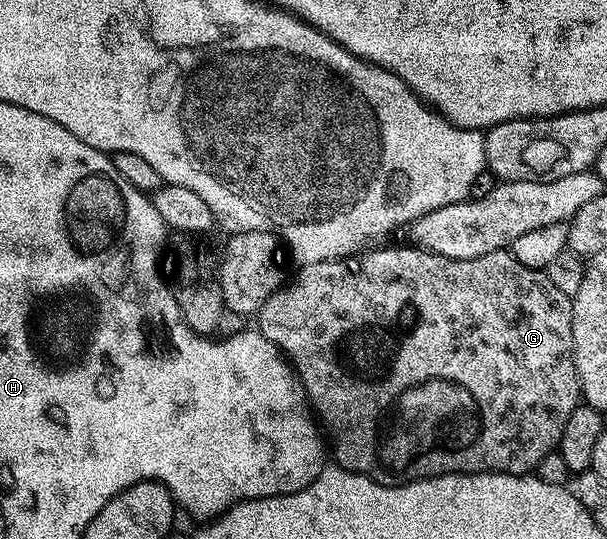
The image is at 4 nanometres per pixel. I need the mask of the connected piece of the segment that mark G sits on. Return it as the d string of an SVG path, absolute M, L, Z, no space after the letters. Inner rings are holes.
M374 247L361 255L355 255L336 261L321 261L320 263L312 263L311 265L302 265L301 268L299 268L299 273L294 277L294 282L292 282L291 285L284 286L283 289L282 286L275 288L273 295L260 306L256 314L256 320L258 320L258 322L256 322L256 328L258 332L263 333L273 345L277 345L278 348L282 350L290 364L293 365L294 372L297 373L299 379L302 380L302 385L306 389L306 395L310 398L313 412L328 434L328 441L332 446L333 460L335 457L335 459L338 460L335 462L337 462L341 468L352 471L353 473L359 473L365 477L370 477L381 485L407 485L409 481L423 481L425 477L442 477L445 473L492 472L526 475L531 471L537 470L541 460L549 453L557 450L560 435L564 435L564 426L568 424L568 419L572 415L572 411L576 411L576 407L580 403L578 372L576 371L574 348L572 347L572 307L574 306L572 298L568 295L564 295L564 291L559 291L558 288L553 285L552 279L548 279L546 272L540 269L524 267L524 263L520 263L516 260L513 253L504 249L492 251L492 255L480 255L476 259L448 259L444 255L429 253L427 249L417 247L405 247L406 249L382 248L386 247Z

